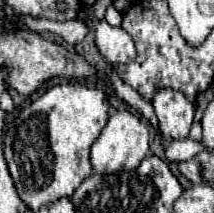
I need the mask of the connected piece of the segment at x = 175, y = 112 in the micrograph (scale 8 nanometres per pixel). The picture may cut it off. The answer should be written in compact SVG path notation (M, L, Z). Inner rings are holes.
M170 87L158 89L152 99L160 131L166 139L186 139L194 119L194 105L182 95L182 91L174 91Z

